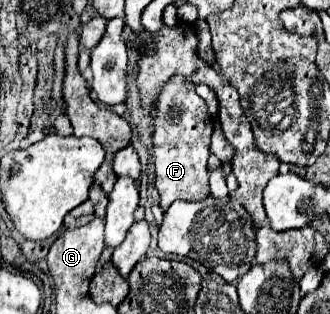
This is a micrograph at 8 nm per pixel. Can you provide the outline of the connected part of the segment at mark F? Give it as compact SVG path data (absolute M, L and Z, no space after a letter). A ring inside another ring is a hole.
M171 77L159 91L153 119L153 165L155 187L159 191L159 207L163 211L177 199L203 201L209 197L207 159L213 133L213 121L207 103L195 93L195 85L185 77Z

